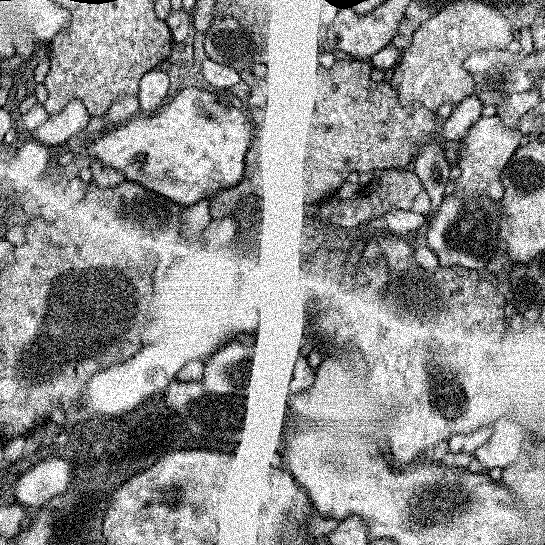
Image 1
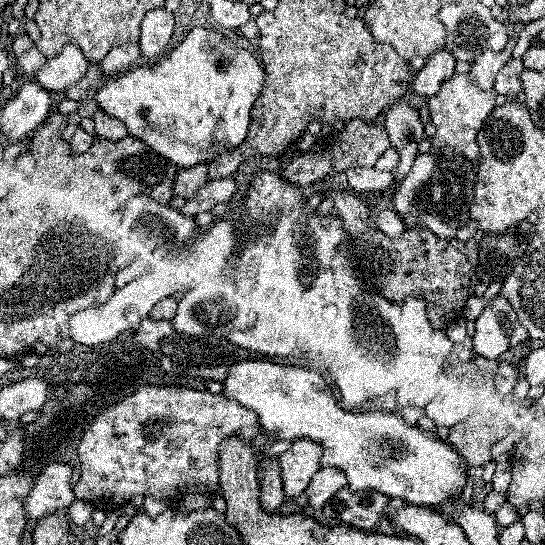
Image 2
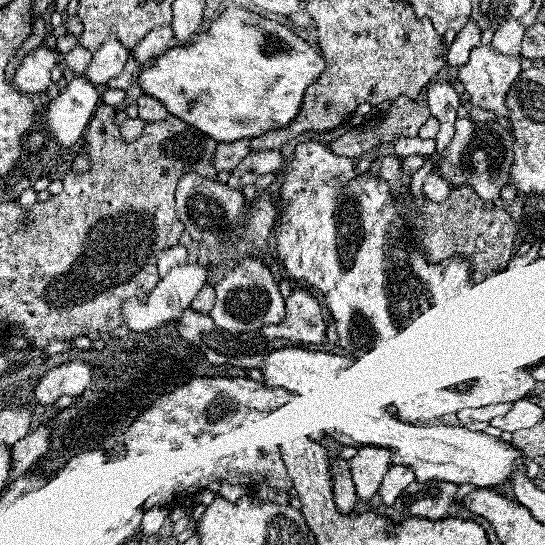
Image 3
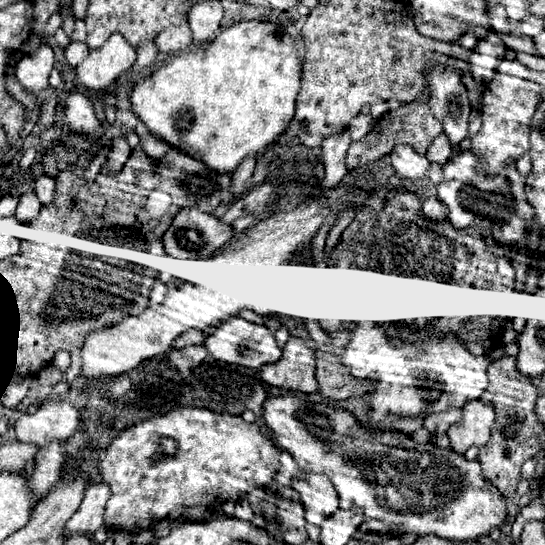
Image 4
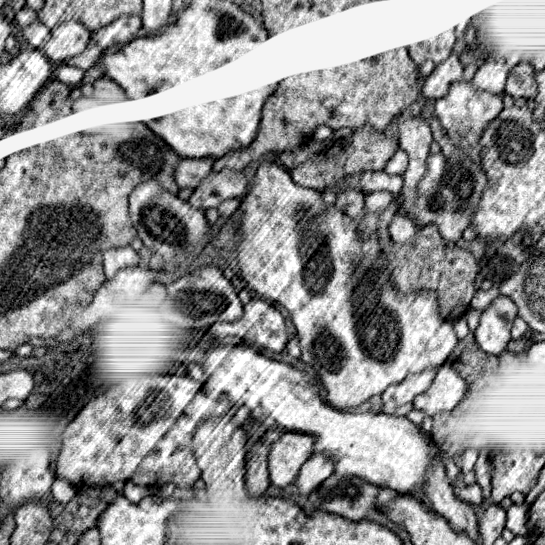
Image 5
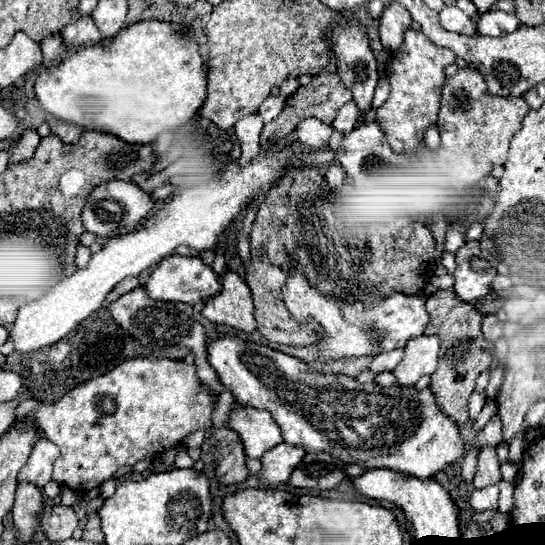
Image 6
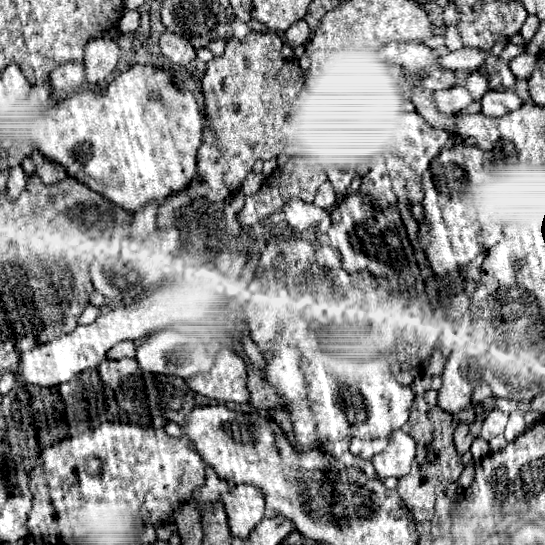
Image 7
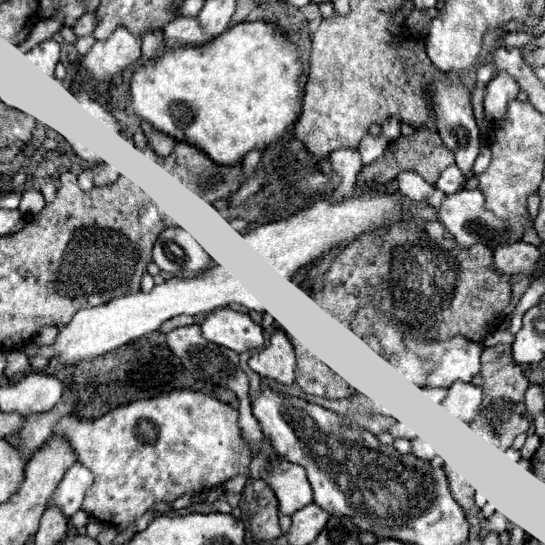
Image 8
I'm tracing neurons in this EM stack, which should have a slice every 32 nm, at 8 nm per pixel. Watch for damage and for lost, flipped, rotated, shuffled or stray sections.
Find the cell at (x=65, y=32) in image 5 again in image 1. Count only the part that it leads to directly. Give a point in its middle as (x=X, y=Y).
(x=61, y=128)

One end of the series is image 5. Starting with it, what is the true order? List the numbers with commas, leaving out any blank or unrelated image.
5, 3, 2, 1, 7, 4, 6, 8

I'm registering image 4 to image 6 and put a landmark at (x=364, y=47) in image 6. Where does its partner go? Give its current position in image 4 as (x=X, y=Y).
(x=456, y=80)

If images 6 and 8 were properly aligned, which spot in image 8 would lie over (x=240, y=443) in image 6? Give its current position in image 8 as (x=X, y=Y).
(x=275, y=497)

